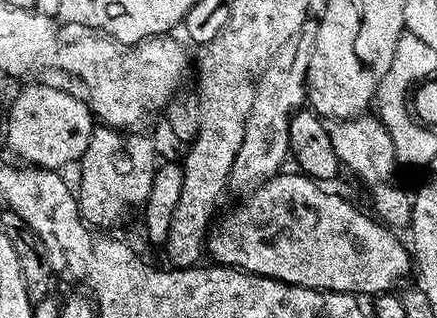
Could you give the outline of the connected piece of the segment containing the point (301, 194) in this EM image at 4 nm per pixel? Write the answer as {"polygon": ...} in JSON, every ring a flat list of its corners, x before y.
{"polygon":[[279,173,272,176,271,179,264,181,260,186,249,192,243,198,243,203,239,207,234,207,222,220,217,220,216,226,213,228,212,234,208,239,208,251,215,255,219,264,236,267,243,271,253,271,255,275,268,275,276,279,281,279,287,283,295,283,301,287,316,287,320,291,345,291,353,293,355,296,370,295,377,296,381,293,390,293,395,290,394,286,412,271,412,255,408,250,407,244,401,243,396,236,393,235,391,228,387,224,379,221,373,214,365,215,362,211,357,211,352,204,346,199,341,199,334,191,325,191,323,184,319,180,311,178,303,173,295,173,296,175,286,175]]}

